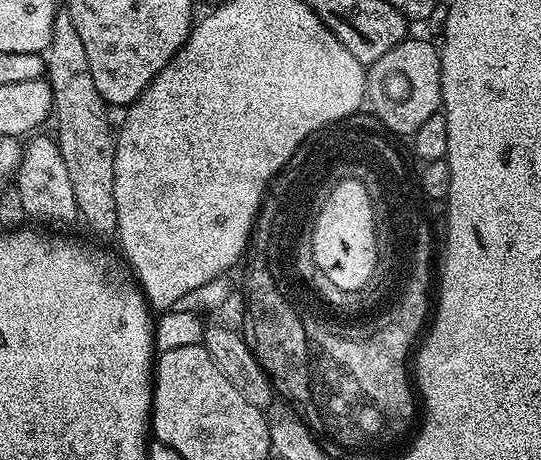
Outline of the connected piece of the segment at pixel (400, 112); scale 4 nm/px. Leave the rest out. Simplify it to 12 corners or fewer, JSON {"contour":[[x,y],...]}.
{"contour":[[404,39],[366,71],[371,114],[411,137],[441,110],[440,52]]}

